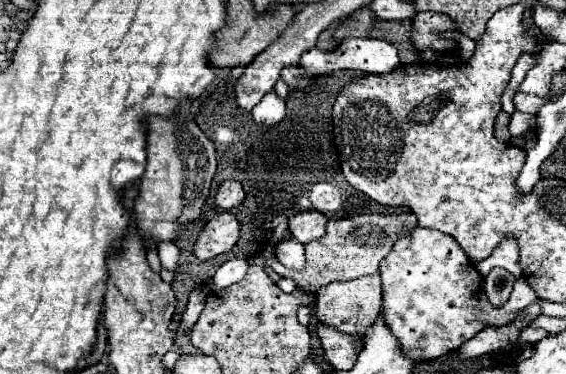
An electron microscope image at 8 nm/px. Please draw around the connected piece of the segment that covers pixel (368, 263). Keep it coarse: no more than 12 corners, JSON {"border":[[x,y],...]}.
{"border":[[413,213],[329,219],[293,271],[263,257],[297,289],[373,275],[393,243],[417,227]]}

